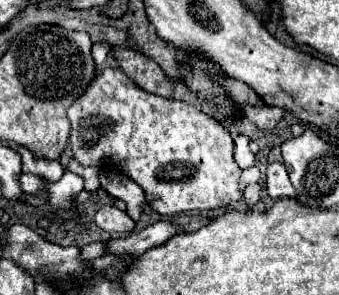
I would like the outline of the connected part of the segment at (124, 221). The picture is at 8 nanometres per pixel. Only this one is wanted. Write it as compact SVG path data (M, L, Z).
M102 205L94 217L94 223L110 233L124 233L134 229L134 221L128 217L126 211L120 211L112 205Z

